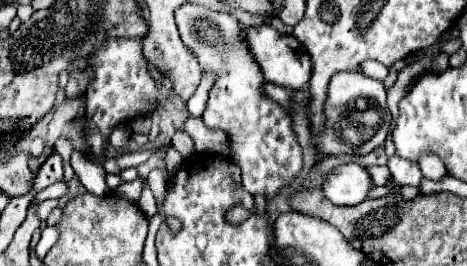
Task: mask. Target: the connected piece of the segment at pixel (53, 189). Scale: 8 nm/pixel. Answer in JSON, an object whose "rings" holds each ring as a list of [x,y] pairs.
{"rings":[[[61,180],[61,182],[55,182],[55,184],[43,188],[41,192],[37,192],[35,198],[31,200],[31,204],[35,204],[35,202],[43,202],[43,200],[47,200],[47,198],[61,198],[61,196],[65,194],[65,190],[67,190],[67,186],[65,186],[63,180]]]}

